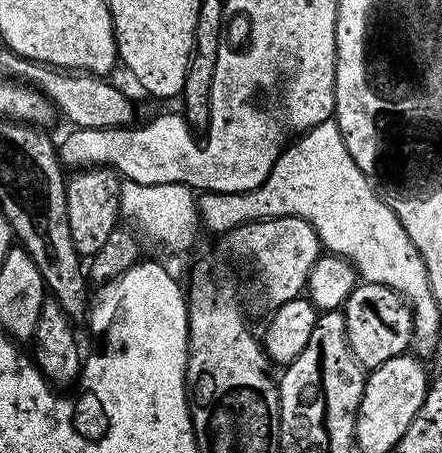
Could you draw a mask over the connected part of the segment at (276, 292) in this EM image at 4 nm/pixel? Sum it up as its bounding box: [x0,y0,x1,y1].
[227,217,322,308]

